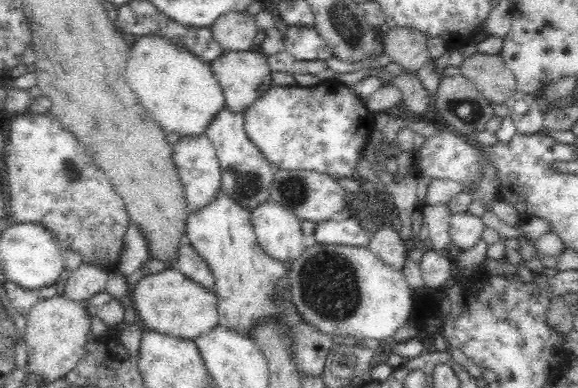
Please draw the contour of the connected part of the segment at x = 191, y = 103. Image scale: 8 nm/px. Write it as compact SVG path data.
M140 36L136 39L136 42L132 44L132 50L130 50L130 58L128 58L128 66L126 66L124 76L126 76L126 82L132 88L132 92L138 96L140 104L152 114L163 131L174 132L181 138L205 134L216 113L226 107L222 87L214 77L209 64L198 59L192 52L184 52L181 48L178 50L166 38Z

